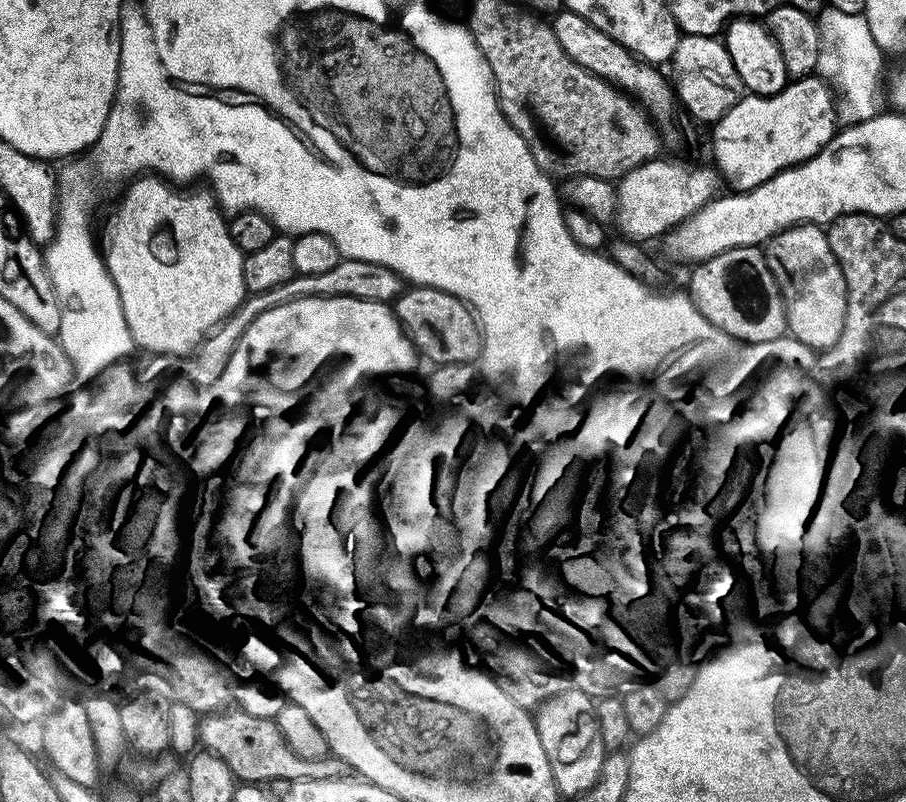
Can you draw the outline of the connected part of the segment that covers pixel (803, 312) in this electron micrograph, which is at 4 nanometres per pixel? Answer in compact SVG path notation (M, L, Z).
M794 224L771 236L762 251L784 299L787 331L791 339L809 350L832 346L838 340L838 334L842 334L848 305L848 283L838 258L834 258L834 250L830 250L827 231L819 224Z

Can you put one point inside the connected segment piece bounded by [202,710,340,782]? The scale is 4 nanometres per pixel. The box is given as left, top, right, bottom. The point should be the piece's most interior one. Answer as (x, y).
(252, 746)

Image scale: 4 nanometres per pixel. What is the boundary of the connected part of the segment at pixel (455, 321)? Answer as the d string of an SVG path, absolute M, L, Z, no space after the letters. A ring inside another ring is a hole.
M408 286L394 300L396 321L404 328L408 335L408 341L416 348L421 357L432 360L433 365L438 364L472 364L480 358L480 326L476 317L472 315L472 309L458 299L454 294L437 288L425 288L423 286Z

